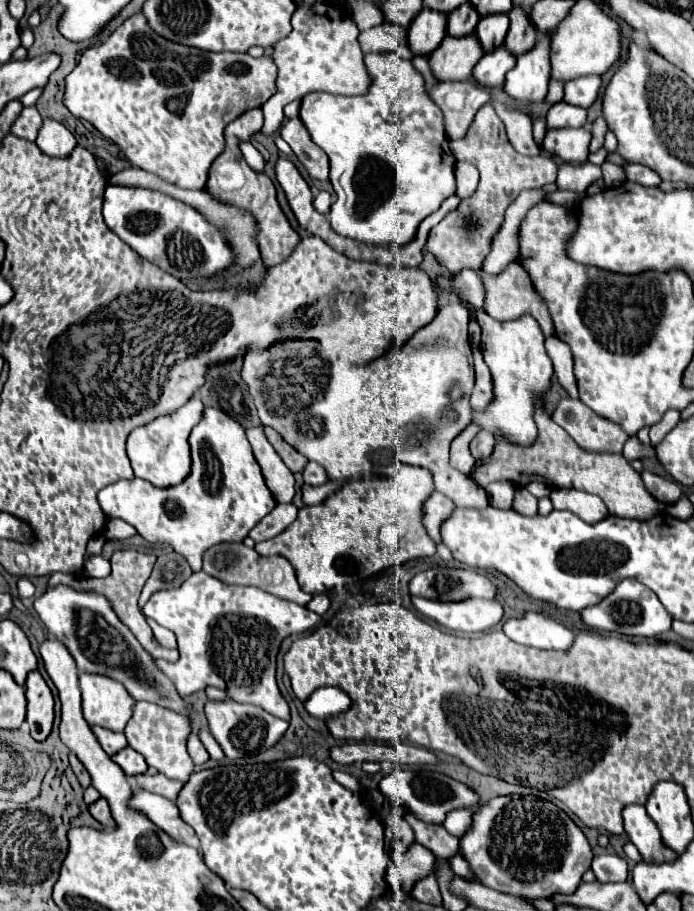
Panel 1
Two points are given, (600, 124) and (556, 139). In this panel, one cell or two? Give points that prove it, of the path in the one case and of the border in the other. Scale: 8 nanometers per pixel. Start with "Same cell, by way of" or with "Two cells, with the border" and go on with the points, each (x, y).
Two cells, with the border (588, 126), (591, 133), (589, 154)

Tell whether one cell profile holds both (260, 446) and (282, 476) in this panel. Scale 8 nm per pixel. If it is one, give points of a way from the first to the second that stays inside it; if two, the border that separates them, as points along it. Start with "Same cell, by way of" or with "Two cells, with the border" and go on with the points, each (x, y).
Same cell, by way of (269, 458)

